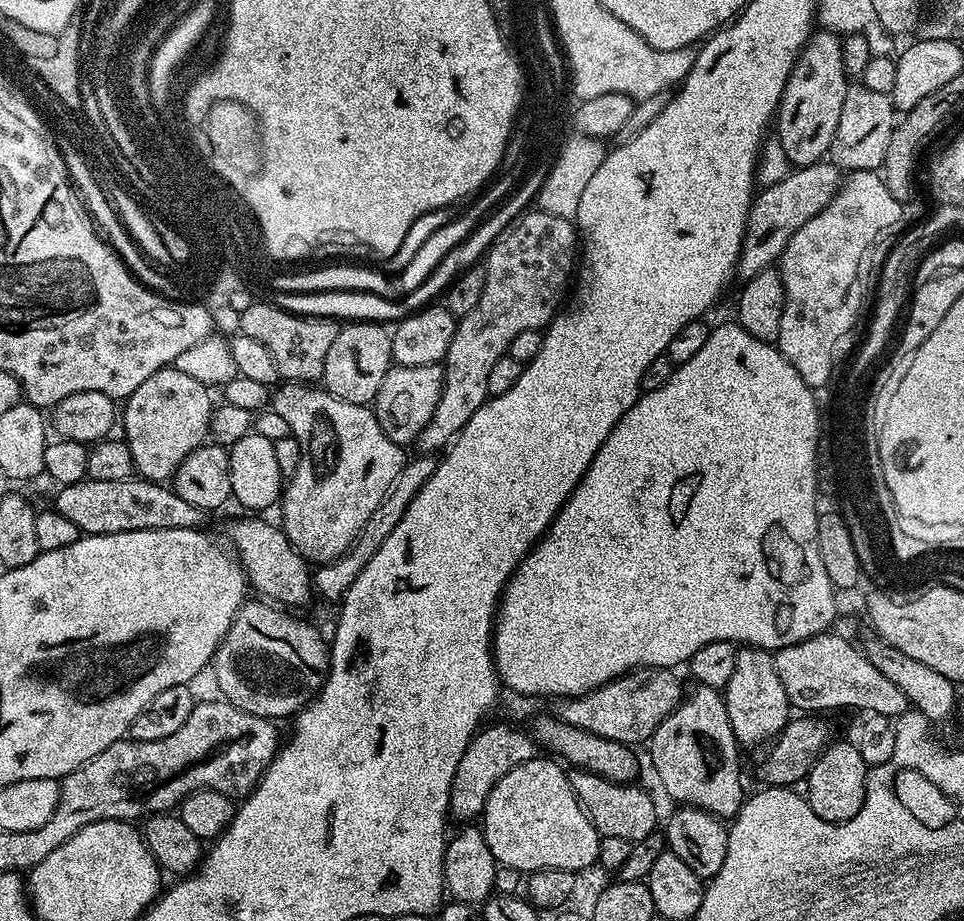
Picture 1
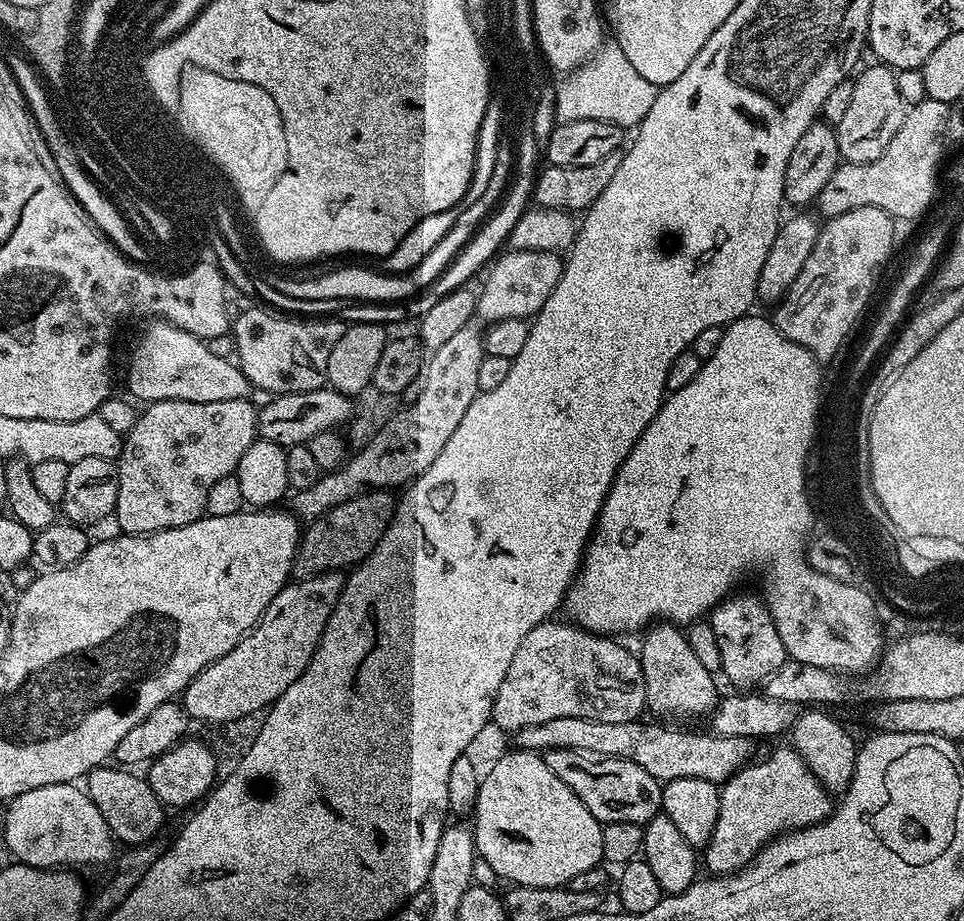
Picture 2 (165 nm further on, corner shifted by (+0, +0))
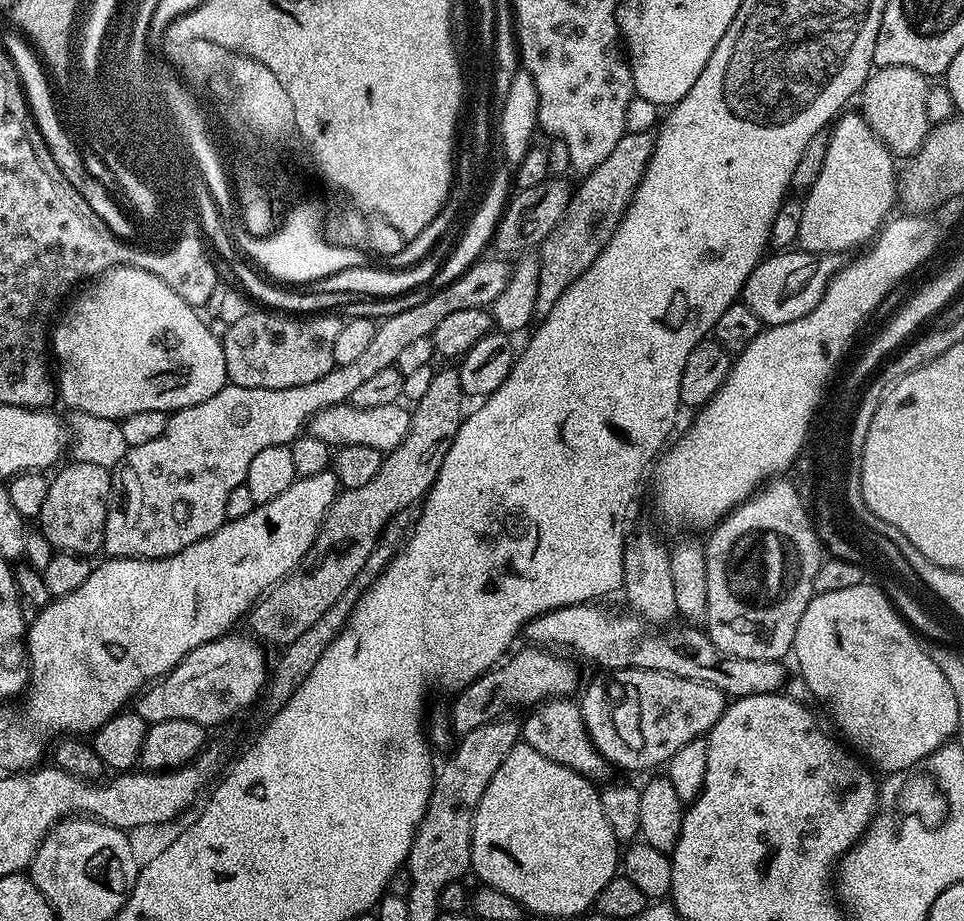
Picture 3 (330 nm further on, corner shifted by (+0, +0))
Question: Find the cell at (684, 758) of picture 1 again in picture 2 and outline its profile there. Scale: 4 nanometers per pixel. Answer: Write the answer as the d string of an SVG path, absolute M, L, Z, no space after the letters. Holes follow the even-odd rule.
M656 622L643 633L644 645L638 648L640 669L644 674L646 704L660 716L677 716L692 720L695 716L707 717L718 703L717 677L690 650L687 635L671 622Z

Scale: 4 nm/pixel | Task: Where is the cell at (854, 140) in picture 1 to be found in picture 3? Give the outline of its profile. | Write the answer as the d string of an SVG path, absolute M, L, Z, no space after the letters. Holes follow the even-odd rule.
M886 66L876 68L859 93L858 108L864 121L872 127L874 134L887 146L893 157L915 157L917 150L924 144L930 131L926 118L926 94L929 87L929 77L910 66Z

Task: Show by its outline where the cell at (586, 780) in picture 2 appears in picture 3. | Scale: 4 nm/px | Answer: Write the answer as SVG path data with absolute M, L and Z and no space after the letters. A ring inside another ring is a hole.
M549 698L543 704L535 705L528 714L529 716L522 720L523 743L538 750L538 754L550 758L550 762L558 762L562 766L582 774L590 781L604 782L609 779L609 762L596 749L594 742L588 736L588 731L584 729L580 705L575 699Z

